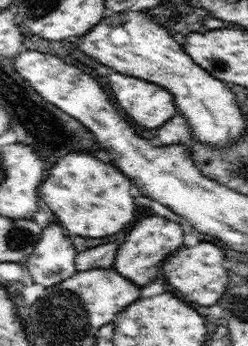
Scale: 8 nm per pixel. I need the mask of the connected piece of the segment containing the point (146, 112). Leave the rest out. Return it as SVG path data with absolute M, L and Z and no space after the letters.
M111 73L109 85L117 105L139 125L147 129L160 128L178 109L168 89L124 73Z

